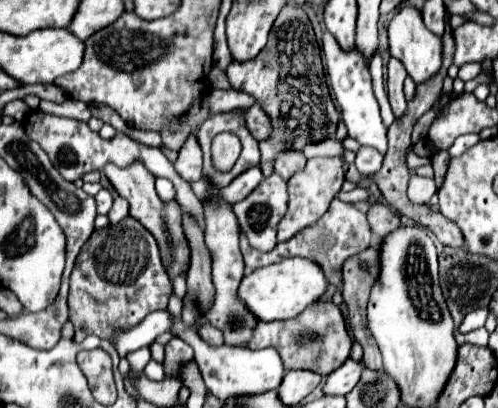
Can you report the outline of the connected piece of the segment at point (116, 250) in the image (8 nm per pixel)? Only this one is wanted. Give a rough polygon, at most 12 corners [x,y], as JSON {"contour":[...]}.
{"contour":[[140,221],[96,229],[70,275],[74,341],[166,309]]}

